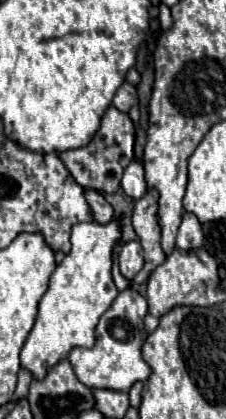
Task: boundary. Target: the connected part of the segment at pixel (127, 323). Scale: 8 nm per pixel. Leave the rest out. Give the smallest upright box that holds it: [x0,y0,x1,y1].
[69,288,151,392]

